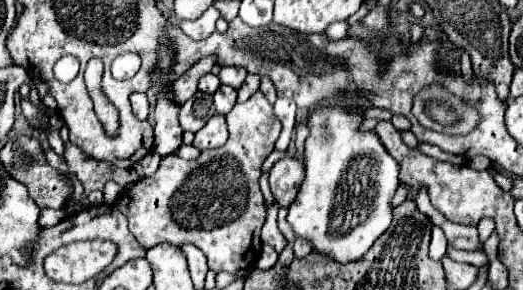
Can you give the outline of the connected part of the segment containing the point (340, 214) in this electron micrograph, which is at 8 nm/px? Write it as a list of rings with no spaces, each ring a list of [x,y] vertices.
[[[327,106],[317,108],[307,120],[307,128],[311,136],[305,142],[305,182],[293,204],[289,206],[287,222],[293,226],[295,234],[307,238],[313,244],[315,252],[333,256],[339,264],[347,264],[359,260],[373,242],[389,228],[391,224],[391,198],[399,186],[397,174],[399,164],[387,154],[385,146],[379,142],[375,132],[359,132],[359,124],[363,122],[363,112],[355,108],[343,106]]]

